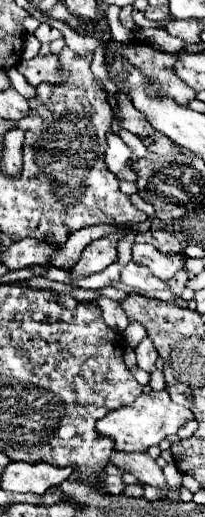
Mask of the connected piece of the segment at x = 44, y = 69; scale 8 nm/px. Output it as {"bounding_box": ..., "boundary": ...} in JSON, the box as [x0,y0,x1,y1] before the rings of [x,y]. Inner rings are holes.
{"bounding_box":[16,55,62,85],"boundary":[[[46,55],[46,57],[34,57],[26,63],[26,73],[24,65],[16,65],[22,75],[26,75],[30,85],[40,85],[40,83],[62,83],[62,77],[58,75],[58,55]]]}

